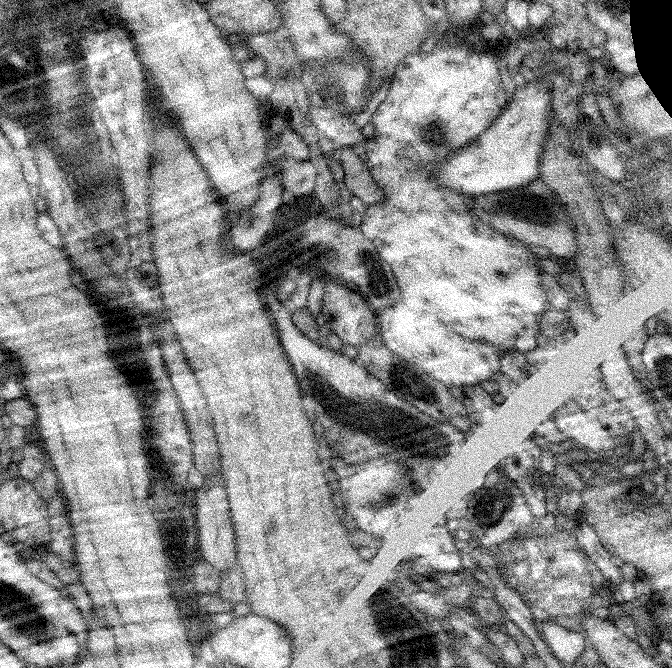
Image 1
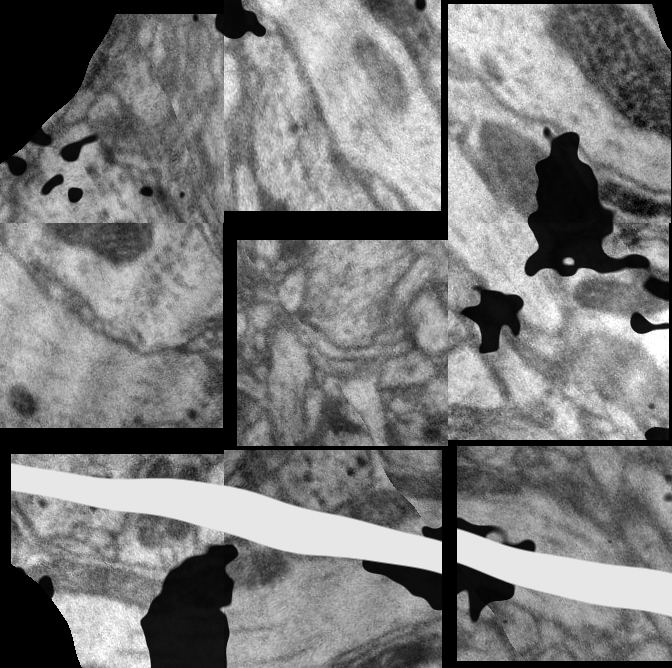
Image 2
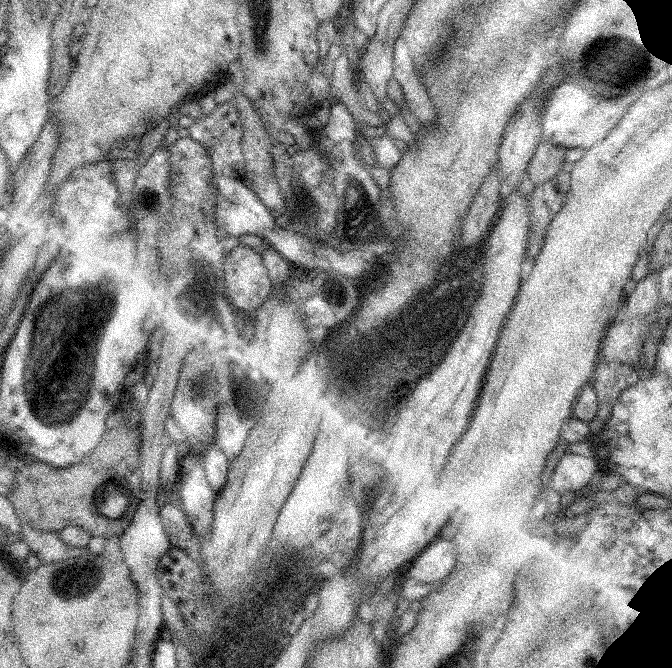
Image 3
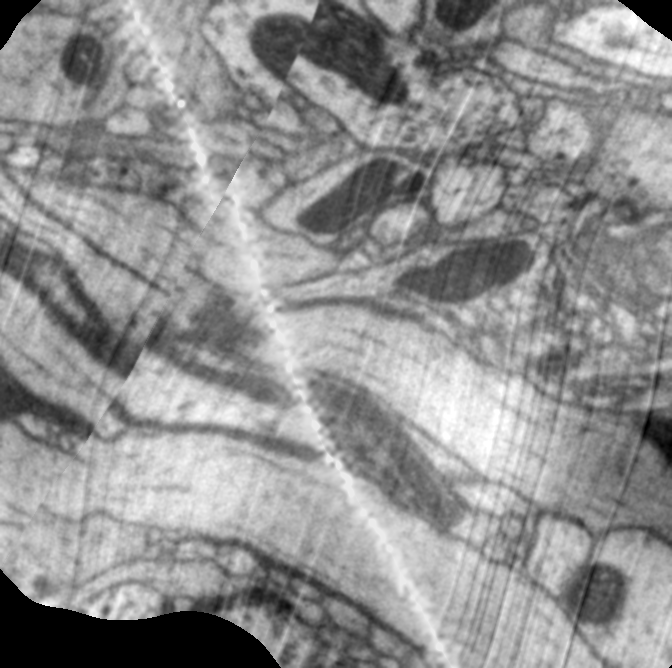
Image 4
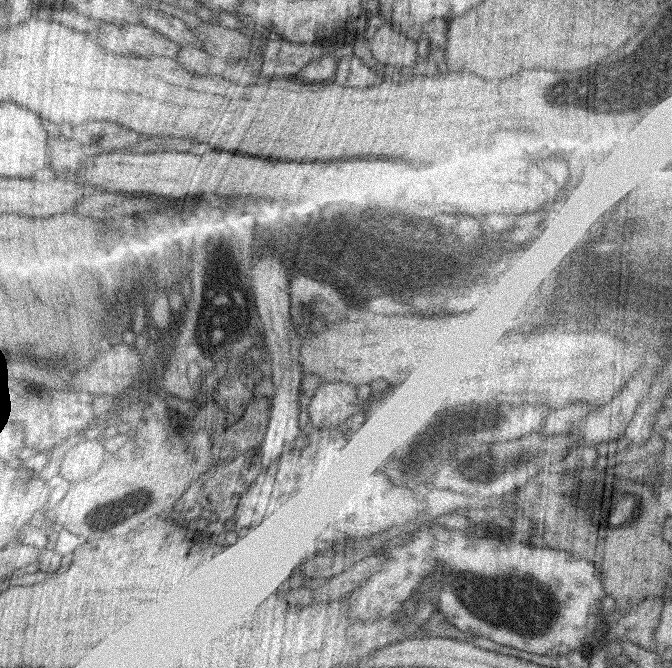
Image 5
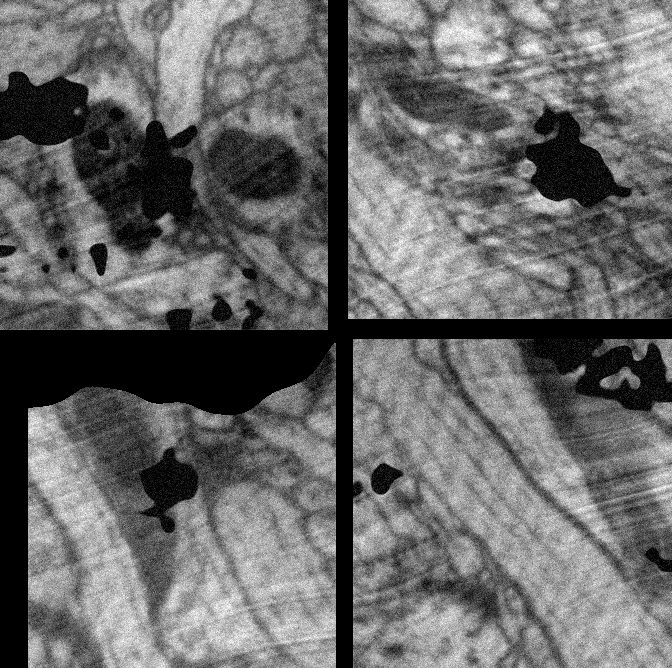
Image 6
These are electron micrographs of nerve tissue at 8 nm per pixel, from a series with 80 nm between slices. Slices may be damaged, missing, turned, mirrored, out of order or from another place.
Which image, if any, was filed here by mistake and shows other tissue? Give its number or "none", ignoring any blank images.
2

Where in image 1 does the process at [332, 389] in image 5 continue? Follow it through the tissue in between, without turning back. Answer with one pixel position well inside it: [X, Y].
[349, 315]

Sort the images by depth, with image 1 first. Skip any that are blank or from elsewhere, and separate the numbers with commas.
1, 4, 6, 3, 5

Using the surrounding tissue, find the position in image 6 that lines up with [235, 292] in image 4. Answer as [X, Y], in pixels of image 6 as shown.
[261, 629]

